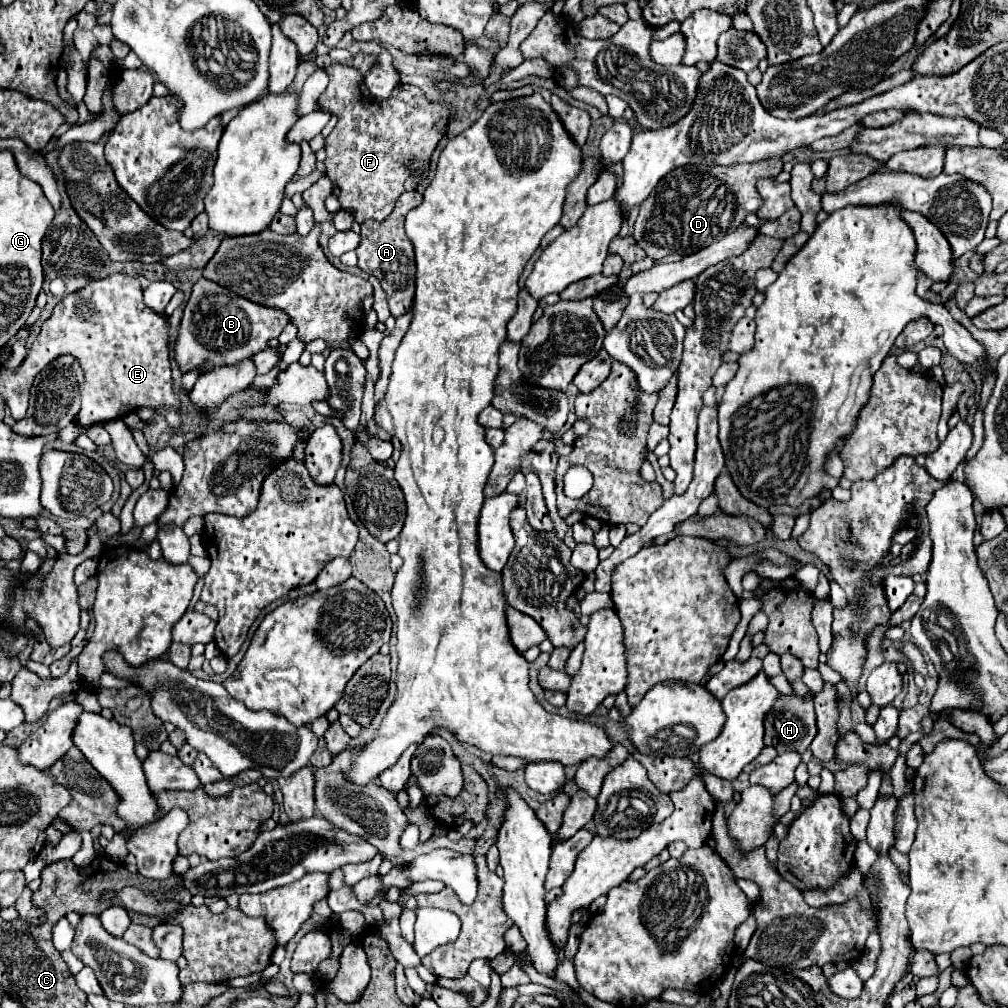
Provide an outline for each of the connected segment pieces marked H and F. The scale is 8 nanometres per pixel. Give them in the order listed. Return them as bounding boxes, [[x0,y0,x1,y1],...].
[[765,695,815,753],[319,63,449,223]]

